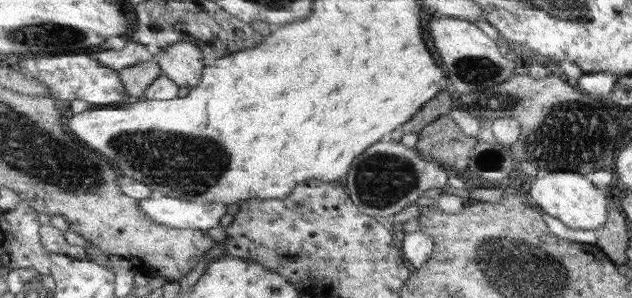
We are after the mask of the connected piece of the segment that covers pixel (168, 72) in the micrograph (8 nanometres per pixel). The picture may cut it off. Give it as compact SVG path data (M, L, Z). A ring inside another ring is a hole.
M189 41L171 43L157 61L164 76L172 78L180 87L191 89L201 82L208 63L201 48Z

